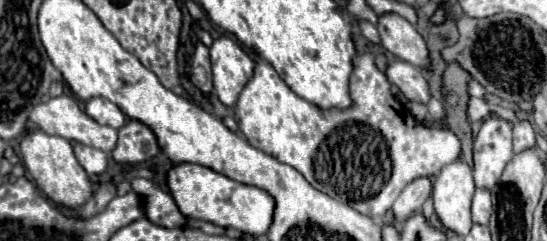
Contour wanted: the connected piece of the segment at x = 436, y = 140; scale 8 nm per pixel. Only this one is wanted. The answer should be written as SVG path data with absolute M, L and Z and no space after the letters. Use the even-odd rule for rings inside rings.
M373 53L360 54L354 58L354 72L350 76L350 96L354 100L354 106L346 110L320 110L318 106L296 96L276 74L276 70L262 60L256 64L252 80L240 92L240 98L234 108L234 118L238 122L240 132L254 148L296 168L316 190L352 206L354 210L370 218L382 218L392 208L398 194L412 180L438 176L444 166L454 162L460 156L460 140L448 130L426 128L414 118L408 118L408 112L392 96L386 74L376 68ZM386 152L392 164L390 178L386 178Z

